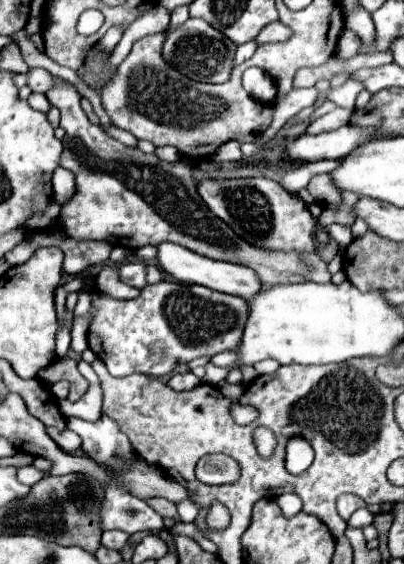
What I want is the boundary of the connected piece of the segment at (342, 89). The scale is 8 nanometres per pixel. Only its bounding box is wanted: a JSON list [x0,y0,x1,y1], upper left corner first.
[324,79,364,109]

